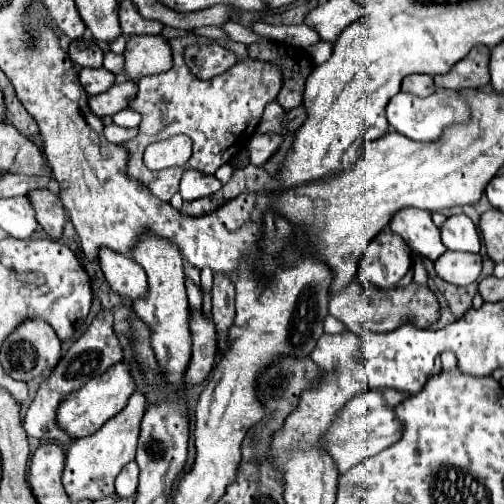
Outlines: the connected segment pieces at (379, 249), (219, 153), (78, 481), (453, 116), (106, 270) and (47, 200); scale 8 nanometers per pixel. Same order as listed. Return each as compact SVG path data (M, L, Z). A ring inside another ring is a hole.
M390 229L382 231L366 247L362 259L358 261L358 281L364 285L374 285L380 289L400 287L402 279L412 273L412 253Z
M184 35L174 37L168 41L174 57L174 65L170 71L152 75L148 81L138 81L138 93L134 101L130 101L128 109L142 115L142 121L138 125L138 135L130 141L124 141L122 147L128 151L128 177L134 181L140 181L150 189L154 197L160 201L170 201L172 195L178 191L180 177L184 169L196 169L202 173L216 173L216 169L224 163L230 163L250 141L250 137L256 133L258 123L262 119L264 107L276 99L282 87L282 73L276 65L256 61L248 57L248 47L244 43L234 41L218 41L226 49L234 51L240 59L238 65L230 69L230 73L218 75L208 81L196 79L184 59L182 51L190 43L202 43L202 37L196 35ZM178 133L190 135L194 141L192 157L184 167L168 167L164 171L150 171L144 161L144 149L150 143L156 143L160 139L174 137Z
M134 393L128 401L128 405L114 415L102 429L98 429L94 435L76 439L68 451L66 451L66 465L62 473L62 483L72 501L98 501L114 493L114 479L122 471L126 463L130 463L136 457L136 445L138 445L138 433L140 433L140 421L146 409L146 401L142 393Z
M436 89L436 93L426 99L400 91L388 101L386 117L388 117L388 123L398 133L402 133L414 141L436 141L448 125L468 121L470 111L468 111L468 105L464 103L464 99L460 97L460 93L452 91L452 89Z
M102 247L98 253L98 261L106 281L118 295L130 297L130 299L138 299L146 295L148 291L146 271L130 257Z
M36 189L34 193L28 193L28 199L36 211L40 227L48 233L48 237L60 239L64 229L64 207L60 197L48 189Z

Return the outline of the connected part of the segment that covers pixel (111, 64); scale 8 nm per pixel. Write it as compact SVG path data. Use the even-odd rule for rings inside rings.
M108 51L108 53L104 55L104 67L106 67L108 71L112 71L114 75L122 77L122 67L124 67L124 57L122 57L122 55L116 55L116 53L112 53L112 51Z

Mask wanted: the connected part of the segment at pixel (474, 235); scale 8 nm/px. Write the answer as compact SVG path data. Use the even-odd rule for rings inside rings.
M464 213L448 217L440 225L440 237L448 251L470 251L470 253L480 251L480 237L476 225Z

